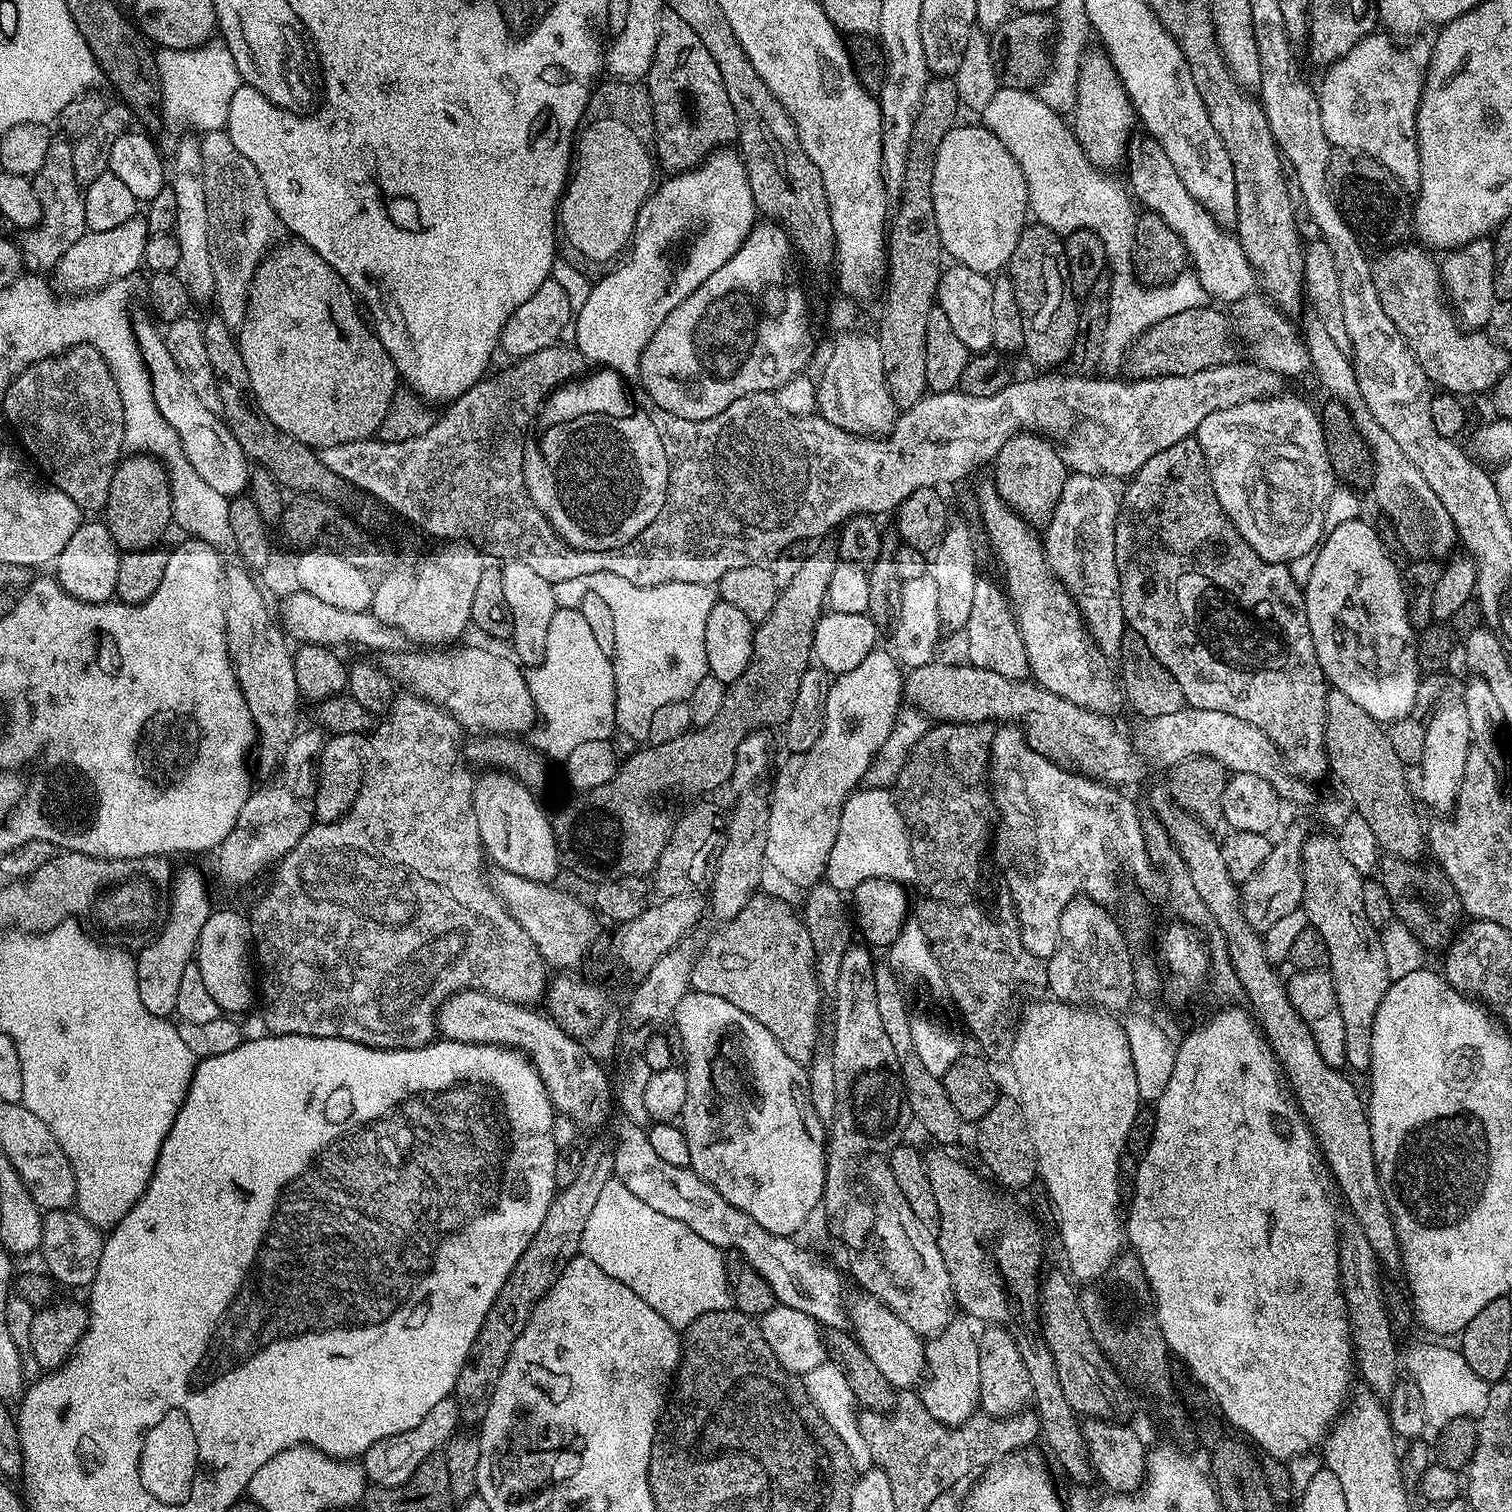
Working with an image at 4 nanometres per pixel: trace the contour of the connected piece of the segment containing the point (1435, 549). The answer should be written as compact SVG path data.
M1311 310L1305 311L1302 332L1304 345L1308 348L1308 362L1311 371L1316 371L1322 387L1333 400L1340 400L1352 413L1352 421L1362 434L1366 446L1372 451L1372 486L1371 495L1376 495L1376 504L1392 519L1392 528L1400 539L1400 544L1416 560L1439 561L1452 547L1458 544L1457 533L1450 514L1442 506L1438 496L1430 488L1421 470L1418 470L1402 450L1398 442L1378 426L1376 419L1370 414L1366 402L1362 398L1362 390L1358 390L1358 378L1354 374L1352 357L1347 352L1338 350L1338 345L1330 339L1326 326L1322 326L1322 318Z

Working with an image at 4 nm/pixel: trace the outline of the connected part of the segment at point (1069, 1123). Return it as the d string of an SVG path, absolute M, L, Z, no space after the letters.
M1047 999L1029 1008L1027 1005L1021 1011L1010 1065L1016 1075L1018 1099L1024 1108L1026 1122L1032 1128L1038 1176L1041 1181L1044 1179L1060 1219L1060 1240L1068 1259L1067 1271L1077 1281L1096 1282L1112 1267L1121 1251L1122 1216L1116 1213L1120 1204L1120 1155L1125 1155L1130 1122L1134 1122L1142 1110L1142 1101L1123 1023L1104 1010L1085 1010L1063 1000Z

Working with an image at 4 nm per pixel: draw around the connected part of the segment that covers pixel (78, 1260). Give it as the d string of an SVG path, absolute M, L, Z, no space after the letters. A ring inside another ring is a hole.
M72 1208L50 1210L43 1213L39 1255L44 1255L43 1267L57 1285L87 1289L98 1274L98 1262L102 1262L102 1250L106 1236L103 1231Z

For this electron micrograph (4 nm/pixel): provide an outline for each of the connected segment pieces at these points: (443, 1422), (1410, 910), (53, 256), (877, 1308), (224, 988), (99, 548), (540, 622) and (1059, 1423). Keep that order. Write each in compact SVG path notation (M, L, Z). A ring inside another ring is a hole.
M449 1398L438 1402L414 1430L402 1430L402 1434L394 1434L390 1438L382 1438L382 1442L374 1442L370 1450L366 1450L362 1457L362 1467L365 1477L375 1486L402 1486L430 1458L435 1452L441 1451L449 1438L457 1431L456 1424L461 1423L460 1407L455 1399Z
M1381 855L1379 857L1378 879L1390 898L1395 919L1402 921L1406 926L1410 926L1410 930L1414 930L1414 934L1420 937L1425 949L1443 949L1454 939L1461 927L1462 919L1460 920L1460 916L1463 917L1465 911L1458 890L1454 890L1450 878L1446 878L1444 869L1432 862L1424 863L1420 860L1403 860L1398 856Z
M49 143L46 160L35 176L31 177L40 203L40 222L31 229L32 241L28 245L25 243L22 248L24 266L28 270L55 269L66 250L70 250L70 246L74 246L74 242L78 242L78 238L82 238L88 231L82 186L74 178L72 144L64 143L66 144Z
M860 1294L856 1305L851 1305L850 1312L851 1327L856 1327L854 1337L862 1350L866 1352L867 1357L874 1362L875 1366L878 1366L879 1373L896 1390L915 1389L921 1383L926 1372L926 1344L922 1337L915 1333L910 1326L906 1326L906 1322L902 1322L902 1318L898 1318L898 1314L894 1314L894 1310L890 1310L881 1300L873 1296Z
M230 909L213 910L210 918L206 918L206 926L202 926L200 946L196 950L194 963L198 970L202 970L202 982L206 982L206 990L218 1002L221 1013L236 1014L232 1012L244 1012L251 1004L254 1004L254 952L250 947L250 924L240 912L231 912Z
M104 522L98 524L81 523L78 530L74 530L74 538L70 538L70 542L66 542L66 550L62 550L62 554L58 554L54 561L54 578L62 586L62 590L66 590L66 594L70 594L74 598L78 598L82 602L90 602L91 604L107 604L116 595L116 587L118 586L118 562L122 552L116 547L111 537L110 530Z
M508 560L502 567L502 587L506 593L506 606L514 614L514 634L510 641L515 659L524 666L535 666L546 654L546 633L550 631L550 618L558 607L558 593L552 583L542 578L526 562Z
M925 1151L923 1157L926 1178L930 1178L930 1187L934 1189L934 1198L938 1202L940 1218L935 1229L936 1241L942 1250L942 1262L946 1262L946 1270L950 1274L955 1303L959 1311L961 1308L965 1312L965 1317L985 1320L985 1325L1011 1325L1018 1354L1022 1354L1026 1374L1030 1374L1034 1411L1040 1417L1043 1439L1048 1439L1061 1466L1076 1479L1077 1485L1091 1485L1094 1473L1088 1463L1082 1424L1070 1402L1066 1402L1062 1386L1058 1386L1054 1356L1035 1327L1032 1329L1028 1324L1020 1324L1028 1316L1024 1307L1031 1296L1033 1299L1041 1275L1040 1255L1044 1252L1044 1244L1040 1241L1040 1228L1008 1197L1011 1195L1001 1194L991 1183L988 1185L978 1173L971 1172L962 1161L955 1160L948 1153L950 1151L938 1151L942 1152Z

